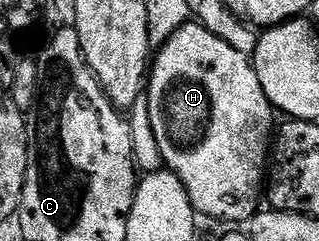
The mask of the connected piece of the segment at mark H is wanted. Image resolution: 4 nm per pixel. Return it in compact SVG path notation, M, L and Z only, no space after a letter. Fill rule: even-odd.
M191 20L153 57L144 98L165 169L182 181L195 211L222 222L249 223L259 213L258 201L264 198L272 131L276 126L276 111L268 96L264 96L264 88L260 88L260 76L256 76L253 61Z

